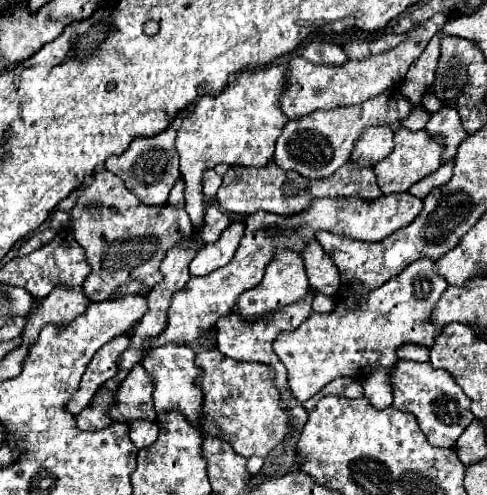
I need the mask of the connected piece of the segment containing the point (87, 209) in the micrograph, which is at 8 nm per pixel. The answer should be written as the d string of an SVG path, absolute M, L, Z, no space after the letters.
M96 169L92 179L78 187L78 199L70 215L74 219L74 237L84 247L92 267L92 273L82 285L90 303L114 297L116 289L128 281L140 281L152 289L162 279L158 267L166 251L192 233L192 223L184 209L144 205L108 169Z

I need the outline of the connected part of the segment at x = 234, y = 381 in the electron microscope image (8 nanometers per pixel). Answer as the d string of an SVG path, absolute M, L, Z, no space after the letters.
M218 349L198 353L196 365L204 369L198 381L204 391L204 429L212 435L224 435L238 455L266 457L290 433L290 413L280 405L282 393L276 389L268 365L232 361L232 357L224 357Z

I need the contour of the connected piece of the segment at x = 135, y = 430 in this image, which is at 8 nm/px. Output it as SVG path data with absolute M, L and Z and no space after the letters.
M140 419L140 421L130 423L130 439L138 449L152 445L156 437L158 437L158 425L154 421Z

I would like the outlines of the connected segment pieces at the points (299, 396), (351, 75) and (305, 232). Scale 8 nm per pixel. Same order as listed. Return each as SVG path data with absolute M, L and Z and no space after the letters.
M424 257L410 263L384 285L336 301L332 313L312 313L300 329L280 333L274 341L274 353L288 369L288 385L296 401L304 405L304 401L338 377L364 381L372 369L396 365L402 345L420 345L430 351L442 329L430 317L446 287L448 283L434 273L434 261Z
M436 13L434 17L430 17L428 21L422 21L416 29L412 29L408 33L408 39L404 43L400 43L398 47L362 59L362 61L346 61L340 67L328 67L328 65L314 65L310 61L306 61L302 55L294 57L288 63L286 69L286 85L284 91L280 95L280 109L288 119L298 119L304 117L308 113L312 113L314 109L336 109L342 105L356 105L362 103L370 97L376 97L378 93L382 93L384 89L398 85L404 81L408 67L420 57L420 53L426 49L428 41L442 29L442 25L446 23L446 15L444 13Z
M392 193L382 195L376 201L360 201L356 197L344 197L344 199L316 199L312 207L304 209L304 213L298 213L294 217L276 217L268 211L258 211L246 217L246 231L240 241L240 247L234 255L234 259L212 271L204 277L190 277L190 281L172 297L172 305L168 309L168 325L164 333L152 337L146 341L146 351L176 343L186 345L190 341L196 341L204 335L208 335L216 321L220 317L226 317L232 313L238 295L246 289L256 287L262 277L266 265L272 261L278 249L292 249L294 253L302 255L308 241L316 239L318 231L330 231L334 235L344 235L358 241L382 241L394 231L410 225L414 217L422 211L422 201L410 193Z

